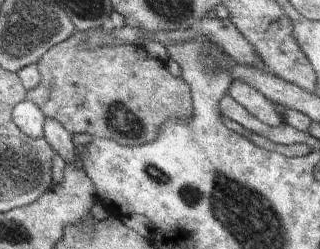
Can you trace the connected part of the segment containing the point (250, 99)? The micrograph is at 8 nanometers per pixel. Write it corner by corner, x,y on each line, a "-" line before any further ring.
240,80
232,81
227,94
262,123
273,128
283,124
281,115
274,109
273,102
247,83

